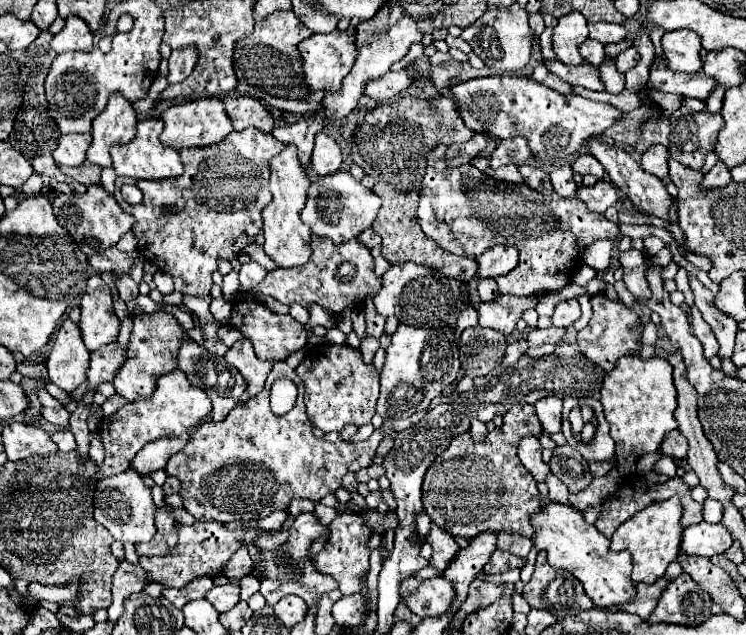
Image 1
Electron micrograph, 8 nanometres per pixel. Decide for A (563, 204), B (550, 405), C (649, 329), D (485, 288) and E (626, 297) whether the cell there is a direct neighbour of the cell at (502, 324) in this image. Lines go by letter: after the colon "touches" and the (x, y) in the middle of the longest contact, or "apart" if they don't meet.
A: touches (519, 296)
B: apart
C: apart
D: touches (492, 299)
E: apart

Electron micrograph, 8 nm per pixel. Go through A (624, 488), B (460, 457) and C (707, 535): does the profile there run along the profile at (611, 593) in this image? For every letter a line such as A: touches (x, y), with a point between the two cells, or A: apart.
A: touches (601, 532)
B: touches (531, 523)
C: apart

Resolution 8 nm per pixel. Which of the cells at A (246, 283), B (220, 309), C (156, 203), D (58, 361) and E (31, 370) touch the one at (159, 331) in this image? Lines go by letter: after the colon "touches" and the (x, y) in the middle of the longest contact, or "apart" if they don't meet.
A: apart
B: apart
C: apart
D: apart
E: apart

